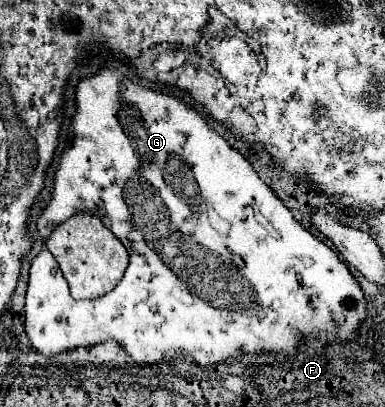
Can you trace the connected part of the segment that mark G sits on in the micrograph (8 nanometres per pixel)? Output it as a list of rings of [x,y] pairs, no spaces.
[[[107,68],[91,78],[83,78],[77,86],[77,112],[73,116],[71,126],[73,146],[65,148],[61,156],[61,164],[55,174],[55,190],[51,204],[45,208],[41,218],[37,220],[37,230],[41,236],[51,236],[53,228],[59,226],[63,220],[71,218],[75,212],[91,212],[93,216],[99,216],[103,226],[111,228],[111,232],[125,244],[129,250],[131,262],[123,276],[123,280],[117,284],[117,288],[109,294],[105,294],[99,300],[73,300],[69,294],[67,280],[63,278],[63,272],[55,258],[49,254],[49,250],[41,250],[41,254],[33,260],[29,270],[29,290],[27,290],[27,304],[25,304],[25,330],[29,336],[31,346],[41,352],[43,356],[57,356],[67,350],[75,350],[79,346],[97,346],[107,340],[117,340],[125,354],[131,358],[137,366],[155,366],[159,362],[173,364],[179,358],[189,358],[193,364],[197,364],[203,370],[209,370],[225,360],[235,360],[243,354],[263,354],[273,352],[277,354],[277,360],[287,360],[299,352],[301,340],[307,336],[317,338],[321,344],[331,342],[347,342],[355,340],[359,334],[359,328],[363,320],[367,318],[367,300],[359,286],[359,282],[351,276],[347,264],[339,260],[339,256],[325,246],[319,238],[315,238],[311,232],[307,232],[291,214],[291,210],[273,194],[273,190],[257,176],[253,166],[237,152],[233,150],[219,134],[215,134],[205,118],[201,118],[191,106],[181,102],[175,96],[167,96],[163,92],[155,92],[149,88],[135,86],[125,76],[117,74],[115,70]]]

